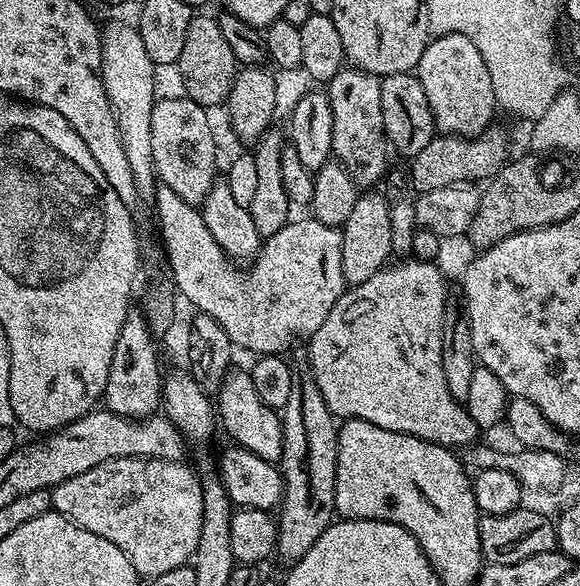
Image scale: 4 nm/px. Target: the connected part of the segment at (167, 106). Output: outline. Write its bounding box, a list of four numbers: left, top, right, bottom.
[149,97,217,207]

